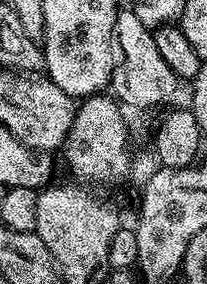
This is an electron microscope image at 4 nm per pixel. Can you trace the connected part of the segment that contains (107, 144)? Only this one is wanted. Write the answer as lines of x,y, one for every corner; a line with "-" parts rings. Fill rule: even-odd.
92,96
78,103
71,130
61,147
63,162
71,169
72,176
79,182
96,182
99,186
106,182
121,181
127,174
127,165
131,162
131,150
127,147
127,122
122,114
124,111
114,97
103,97
107,96

